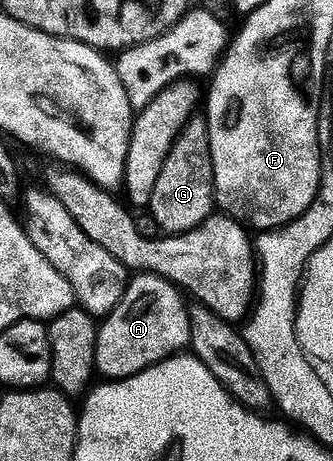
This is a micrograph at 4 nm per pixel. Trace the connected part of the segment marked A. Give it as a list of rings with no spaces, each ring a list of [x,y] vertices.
[[[138,272],[121,302],[100,326],[96,372],[110,381],[126,381],[161,361],[184,354],[193,343],[190,308],[186,294],[172,281],[158,273]]]

